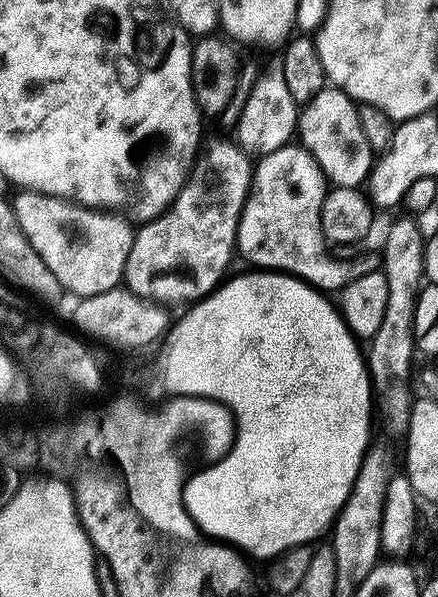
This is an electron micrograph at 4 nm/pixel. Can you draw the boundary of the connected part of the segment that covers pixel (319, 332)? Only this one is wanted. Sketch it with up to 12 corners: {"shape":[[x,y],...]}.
{"shape":[[283,272],[180,319],[168,386],[236,450],[196,518],[271,560],[336,521],[372,383]]}

